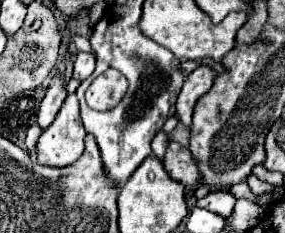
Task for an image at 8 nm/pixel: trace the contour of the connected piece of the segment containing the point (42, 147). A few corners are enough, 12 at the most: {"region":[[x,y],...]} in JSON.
{"region":[[76,94],[36,142],[46,166],[68,166],[84,152]]}

